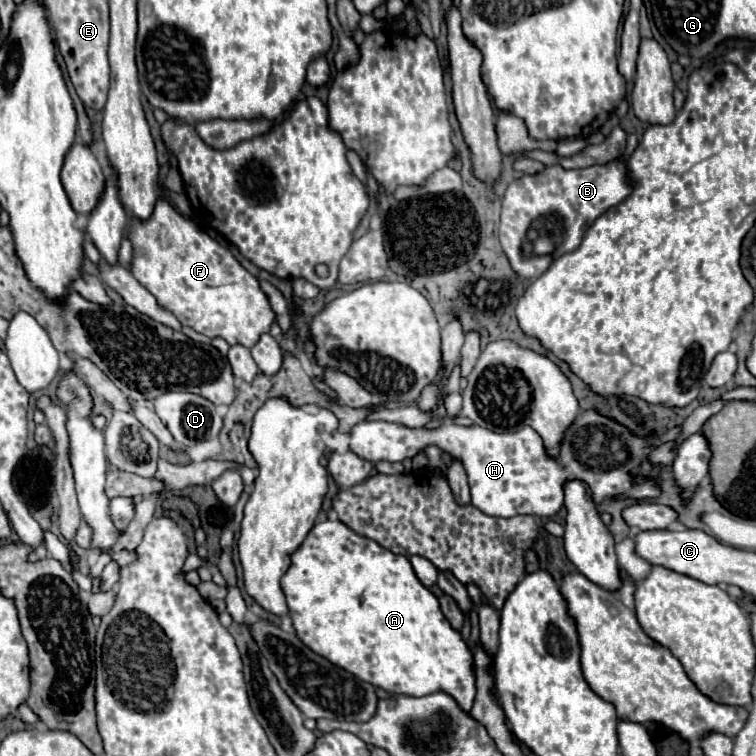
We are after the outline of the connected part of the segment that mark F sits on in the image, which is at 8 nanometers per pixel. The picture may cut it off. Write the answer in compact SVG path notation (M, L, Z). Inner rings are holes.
M165 199L157 201L155 211L149 221L145 223L133 221L129 239L133 241L133 249L135 249L135 257L131 261L133 277L147 291L151 291L163 307L175 313L183 325L193 327L197 333L203 333L211 339L221 337L229 345L243 345L251 349L253 343L257 343L257 339L261 339L263 333L269 333L271 325L277 323L277 315L269 303L269 297L263 293L257 277L253 277L233 257L233 253L227 247L219 245L195 223L185 219L181 213L177 213Z

